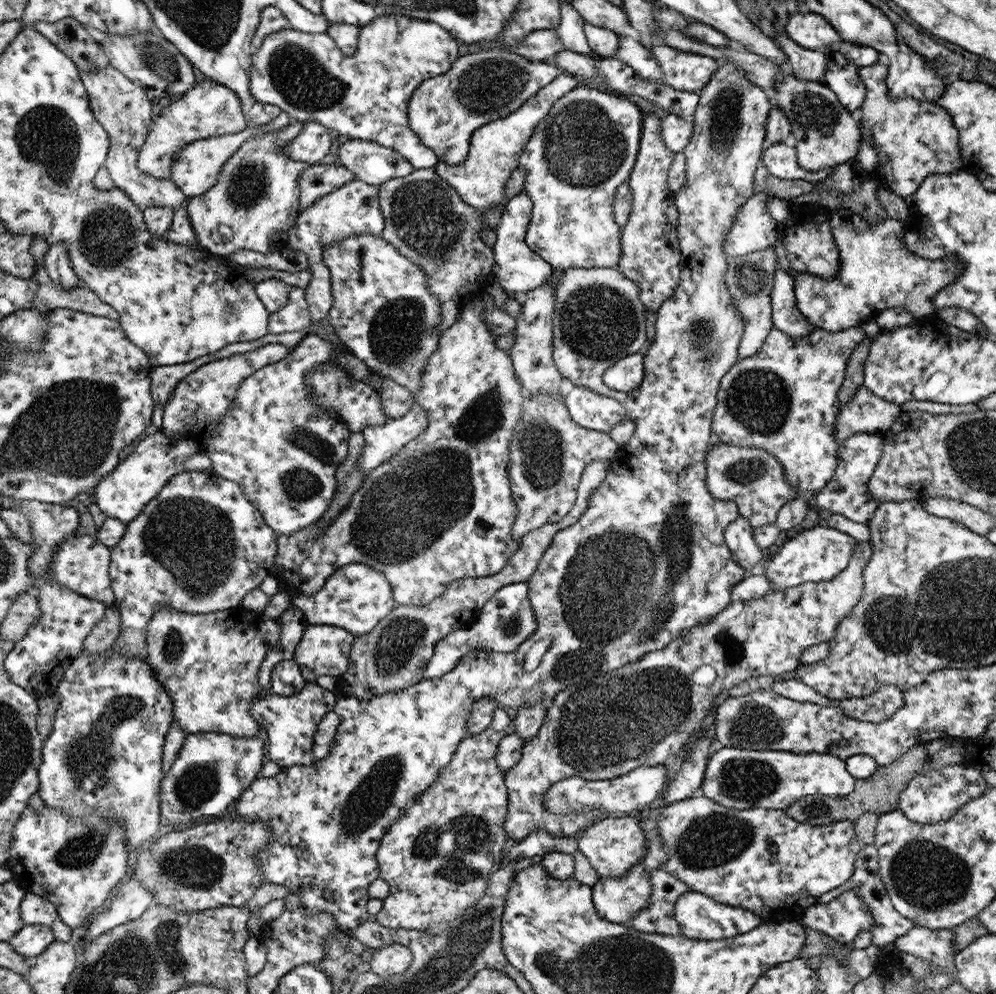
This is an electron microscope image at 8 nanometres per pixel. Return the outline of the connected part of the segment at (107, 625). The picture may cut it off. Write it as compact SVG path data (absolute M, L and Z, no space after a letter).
M113 604L106 607L105 615L91 634L86 636L83 643L81 655L91 655L100 651L110 649L121 632L121 621L119 621L119 612Z

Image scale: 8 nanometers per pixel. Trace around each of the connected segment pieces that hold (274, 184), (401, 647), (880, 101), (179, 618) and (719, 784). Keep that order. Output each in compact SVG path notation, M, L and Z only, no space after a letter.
M292 121L283 128L276 128L275 131L265 131L259 135L253 135L245 141L231 159L219 172L218 180L209 191L199 197L188 200L186 204L187 216L193 225L196 240L199 246L207 248L213 254L222 257L229 256L240 250L251 250L267 254L268 252L283 251L287 248L287 237L289 230L299 214L299 175L307 169L305 162L293 161L285 155L285 148L295 140L302 130L304 122Z
M609 460L591 461L582 472L578 482L577 498L570 512L559 522L549 523L530 530L520 538L518 550L501 571L481 578L454 580L426 606L396 605L382 621L367 635L355 638L355 652L351 652L351 662L343 675L337 677L335 694L369 700L371 697L389 692L397 692L423 680L423 669L434 655L434 648L460 625L466 626L476 619L482 606L496 590L507 584L525 583L537 570L538 562L553 542L553 536L570 527L589 506L591 491L605 478Z
M877 62L869 66L858 68L858 77L866 88L865 102L857 109L856 119L859 128L867 129L871 134L871 144L877 152L877 163L875 168L868 171L873 178L881 180L895 196L907 200L914 194L919 183L933 174L951 174L961 172L965 169L965 163L959 155L959 135L951 122L947 111L933 102L919 101L914 98L889 98L885 88L885 77L887 76L887 65Z
M158 606L153 611L153 617L149 619L147 623L146 645L144 649L143 658L150 668L155 671L155 679L161 682L163 689L170 695L171 704L173 708L172 721L170 726L180 726L181 730L184 730L187 735L195 734L198 732L222 732L235 735L236 737L252 737L258 734L257 723L253 716L251 716L250 707L253 702L253 698L259 694L258 674L260 671L260 664L266 659L267 652L270 651L279 640L279 624L273 619L267 620L265 616L259 613L251 611L251 609L244 609L243 607L233 607L213 613L206 614L190 614L185 612L175 611L170 606Z
M725 747L707 759L698 795L715 801L715 804L737 810L766 808L783 811L802 796L847 796L854 789L855 781L856 779L845 770L844 760L829 754L745 751Z

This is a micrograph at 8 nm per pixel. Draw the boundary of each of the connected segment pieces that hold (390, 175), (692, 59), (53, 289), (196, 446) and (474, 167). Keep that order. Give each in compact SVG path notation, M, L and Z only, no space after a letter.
M340 138L336 144L334 158L339 160L342 168L354 174L354 179L366 181L367 184L380 185L387 180L408 176L414 170L406 158L394 149L367 140Z
M655 45L649 49L662 68L662 82L677 90L698 92L718 67L718 61L711 57L683 52L670 45Z
M43 265L35 270L34 278L38 282L38 290L34 300L28 304L29 309L49 312L55 308L69 308L77 312L91 313L93 316L118 319L118 312L115 312L111 305L103 302L96 293L81 283L72 289L64 289L46 277Z
M266 344L243 354L208 362L179 379L163 406L158 429L139 440L130 453L121 457L118 466L101 478L91 494L93 503L105 516L119 522L127 524L137 518L165 484L183 472L185 458L205 452L208 438L216 432L220 420L227 416L242 380L259 368L281 360L290 349L287 345Z
M559 74L553 82L542 87L533 98L527 99L517 111L479 127L471 136L470 148L462 164L451 167L438 162L433 170L475 211L487 211L499 205L503 201L503 191L510 180L511 172L517 168L517 158L523 145L534 133L534 128L548 115L550 107L575 85L577 79L574 76Z

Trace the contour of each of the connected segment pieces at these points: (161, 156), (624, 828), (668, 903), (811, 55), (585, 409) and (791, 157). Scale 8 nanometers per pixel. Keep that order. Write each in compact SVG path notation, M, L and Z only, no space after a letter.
M207 79L201 81L178 98L164 103L159 114L152 120L151 136L147 136L147 144L141 146L137 168L143 175L169 179L175 157L187 144L242 132L247 127L244 118L239 99L230 88Z
M606 817L586 828L576 839L578 850L597 871L601 878L620 877L643 856L646 838L638 819L629 817Z
M663 868L652 870L650 880L652 882L650 904L636 912L628 920L627 926L639 932L675 937L680 934L674 917L675 901L680 894L688 892L688 887Z
M779 35L779 37L774 38L777 38L777 42L779 42L778 48L786 56L786 59L788 60L788 65L790 65L792 70L792 75L797 80L805 80L815 83L821 82L826 67L826 58L824 50L816 51L801 48L798 44L795 44L795 42L793 42L789 36L785 35Z
M574 386L561 399L564 402L565 409L570 414L571 420L575 424L582 425L583 428L609 433L609 430L617 426L618 422L626 415L625 406L622 403L609 396L601 396L588 388Z
M783 142L779 144L771 144L769 148L763 150L763 156L761 160L767 172L771 176L781 180L809 180L816 183L818 179L822 179L826 173L830 171L824 171L824 173L818 173L818 175L809 175L809 172L803 171L799 165L797 165L796 153L794 148L785 146Z

